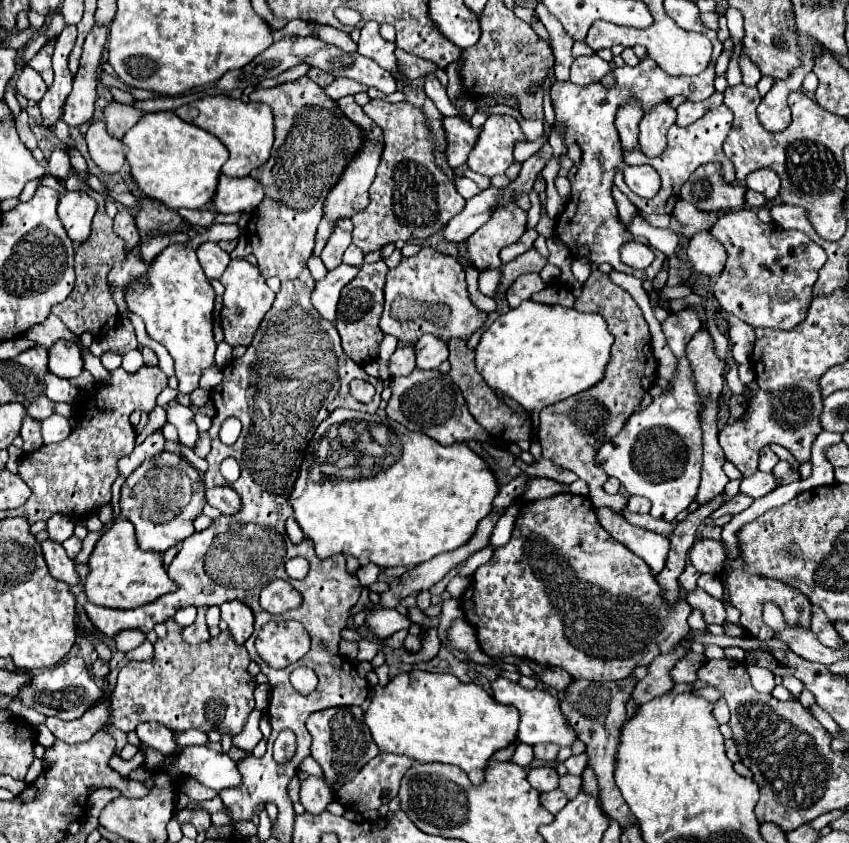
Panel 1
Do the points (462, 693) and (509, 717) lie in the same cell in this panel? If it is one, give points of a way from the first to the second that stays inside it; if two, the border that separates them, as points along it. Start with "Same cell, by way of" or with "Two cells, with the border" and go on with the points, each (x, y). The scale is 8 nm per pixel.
Same cell, by way of (484, 706)

